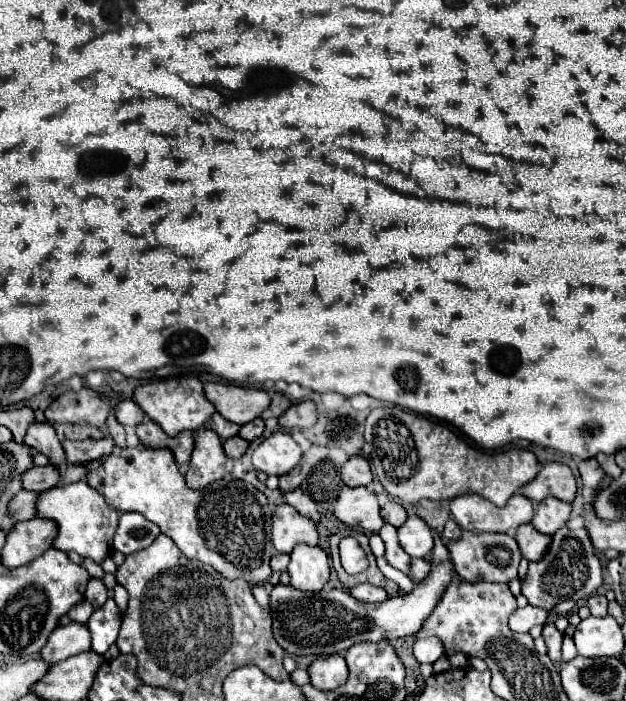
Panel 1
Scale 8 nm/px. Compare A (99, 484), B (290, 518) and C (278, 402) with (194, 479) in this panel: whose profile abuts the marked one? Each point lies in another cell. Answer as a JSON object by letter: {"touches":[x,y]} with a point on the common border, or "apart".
{"A":{"touches":[202,487]},"B":"apart","C":"apart"}

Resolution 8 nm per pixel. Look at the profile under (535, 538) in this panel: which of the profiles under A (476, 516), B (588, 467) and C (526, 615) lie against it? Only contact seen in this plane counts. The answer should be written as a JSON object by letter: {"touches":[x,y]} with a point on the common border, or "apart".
{"A":{"touches":[520,525]},"B":"apart","C":"apart"}

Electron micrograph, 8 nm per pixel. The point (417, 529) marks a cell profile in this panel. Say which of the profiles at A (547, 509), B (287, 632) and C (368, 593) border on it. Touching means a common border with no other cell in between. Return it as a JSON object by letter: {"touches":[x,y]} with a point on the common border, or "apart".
{"A":"apart","B":{"touches":[433,544]},"C":"apart"}

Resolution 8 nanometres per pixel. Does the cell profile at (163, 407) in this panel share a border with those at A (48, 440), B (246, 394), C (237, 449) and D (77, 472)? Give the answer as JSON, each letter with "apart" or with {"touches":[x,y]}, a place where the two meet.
{"A":"apart","B":{"touches":[207,398]},"C":"apart","D":"apart"}

